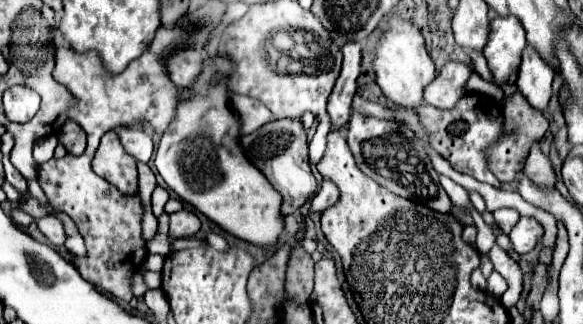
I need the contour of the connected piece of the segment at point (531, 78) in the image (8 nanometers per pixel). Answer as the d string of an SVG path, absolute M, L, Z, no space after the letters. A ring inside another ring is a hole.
M526 47L522 51L522 65L518 73L516 87L522 91L524 99L538 111L544 111L550 103L552 97L552 81L554 81L554 71L540 59L540 55L532 49Z

